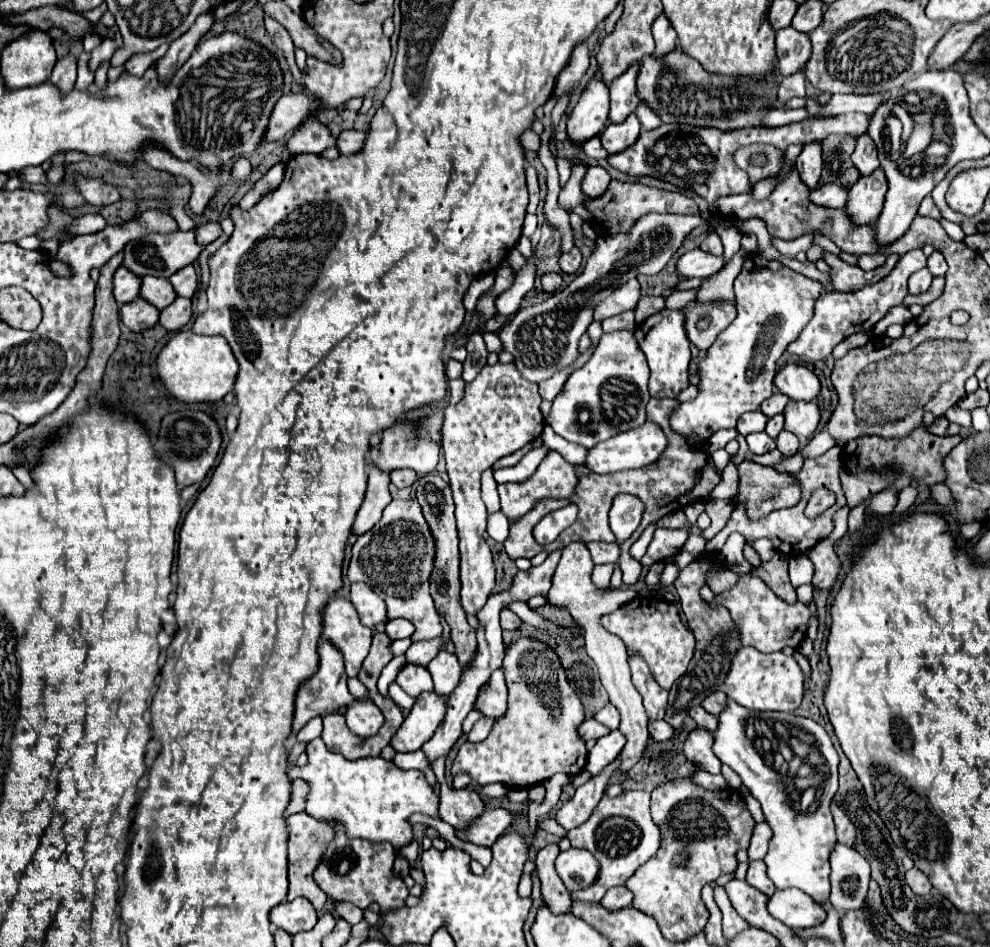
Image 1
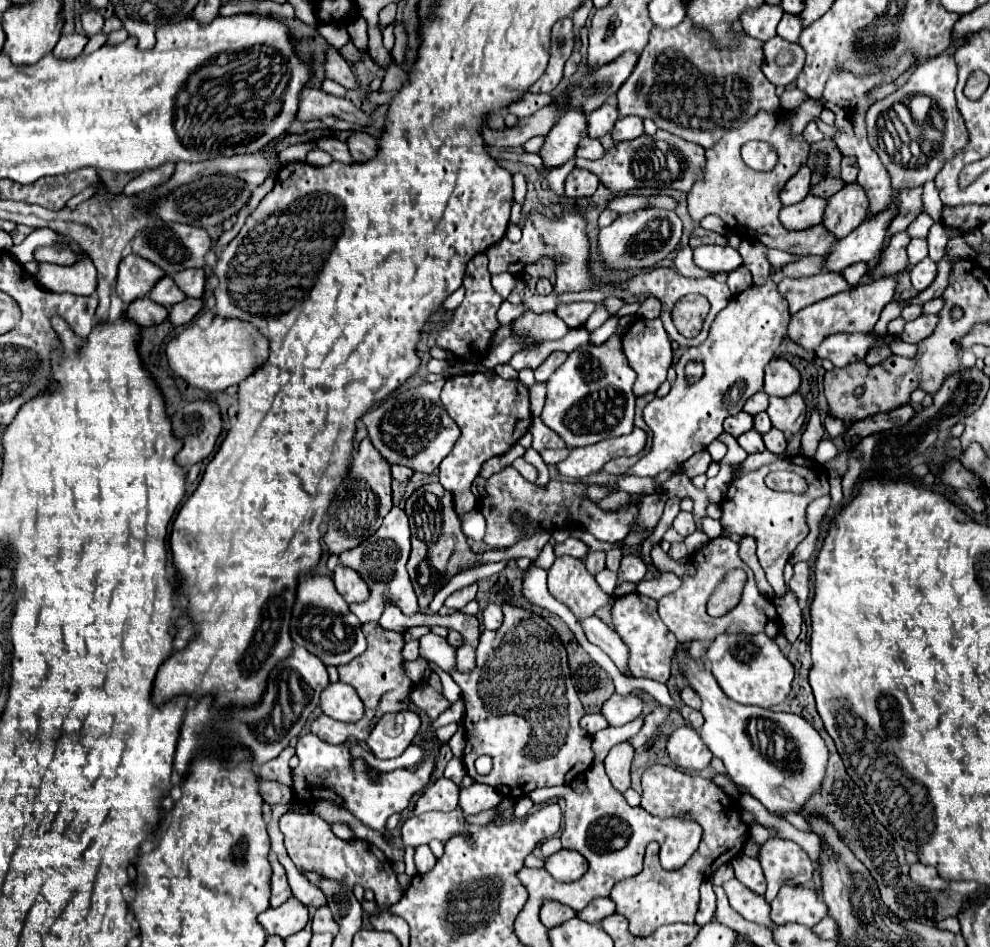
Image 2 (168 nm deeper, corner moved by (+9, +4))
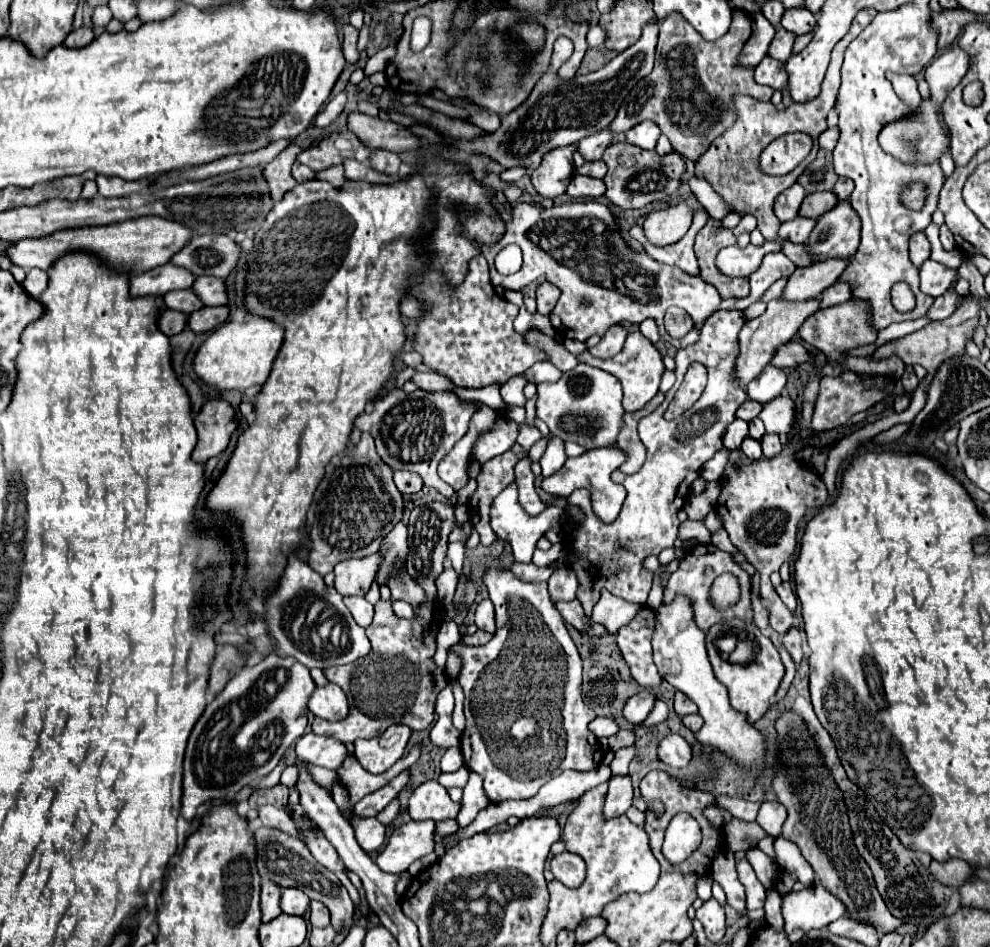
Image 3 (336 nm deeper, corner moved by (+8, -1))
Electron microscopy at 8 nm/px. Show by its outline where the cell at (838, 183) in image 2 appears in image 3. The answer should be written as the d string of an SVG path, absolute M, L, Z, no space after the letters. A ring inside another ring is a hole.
M813 192L809 196L805 196L799 214L803 218L819 218L821 214L825 214L827 210L831 210L837 204L837 196L833 192Z

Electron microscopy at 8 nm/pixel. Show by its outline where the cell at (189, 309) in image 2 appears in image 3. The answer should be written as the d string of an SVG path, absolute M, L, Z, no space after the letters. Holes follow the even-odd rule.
M217 306L217 308L201 308L193 314L189 314L189 328L197 334L215 330L229 318L229 306Z

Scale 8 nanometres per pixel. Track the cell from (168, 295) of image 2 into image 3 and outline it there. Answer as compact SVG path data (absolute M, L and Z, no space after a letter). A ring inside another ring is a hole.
M173 290L163 296L163 302L169 310L179 310L183 314L191 314L195 310L201 310L205 304L193 294L193 290Z

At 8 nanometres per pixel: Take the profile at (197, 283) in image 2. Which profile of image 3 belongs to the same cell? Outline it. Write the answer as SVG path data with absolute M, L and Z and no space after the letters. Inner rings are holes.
M201 276L193 284L193 292L203 300L205 306L225 306L227 304L227 286L221 278Z

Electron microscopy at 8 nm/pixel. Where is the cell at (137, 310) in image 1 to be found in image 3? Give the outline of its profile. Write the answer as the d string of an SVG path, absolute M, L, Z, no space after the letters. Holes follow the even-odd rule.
M163 310L163 314L161 314L161 322L159 322L159 326L161 326L161 330L167 334L167 336L175 336L175 334L179 334L179 332L183 332L183 328L187 326L187 314L183 314L183 312L177 312L177 310Z

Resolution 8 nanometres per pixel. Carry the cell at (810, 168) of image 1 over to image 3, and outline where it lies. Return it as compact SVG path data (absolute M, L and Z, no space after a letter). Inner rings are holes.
M793 184L789 190L781 192L775 200L775 214L781 222L787 222L787 220L793 220L799 212L799 206L805 198L805 190L801 184Z

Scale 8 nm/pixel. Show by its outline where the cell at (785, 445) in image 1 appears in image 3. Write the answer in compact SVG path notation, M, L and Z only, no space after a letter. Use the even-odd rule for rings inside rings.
M765 434L761 438L761 446L763 446L763 456L765 458L777 456L781 452L781 442L779 442L779 436L777 434Z

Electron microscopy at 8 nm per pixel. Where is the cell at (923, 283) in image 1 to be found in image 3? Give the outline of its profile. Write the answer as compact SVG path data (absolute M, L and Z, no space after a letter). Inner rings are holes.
M927 260L921 266L921 292L929 296L941 296L953 286L957 278L959 278L957 270L935 260Z

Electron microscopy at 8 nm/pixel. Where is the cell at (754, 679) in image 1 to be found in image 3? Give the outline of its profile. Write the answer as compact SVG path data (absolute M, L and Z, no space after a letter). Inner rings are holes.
M733 618L733 622L721 622L721 626L711 626L707 630L707 652L713 666L713 672L719 682L723 682L729 690L731 706L743 714L747 714L749 724L755 724L771 706L771 698L775 696L779 682L785 674L781 656L773 642L761 634L761 630L753 622L741 622L741 618ZM747 642L749 654L743 660L737 660L737 644Z

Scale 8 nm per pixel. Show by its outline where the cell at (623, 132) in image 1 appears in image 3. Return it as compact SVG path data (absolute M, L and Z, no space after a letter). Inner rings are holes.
M645 120L645 122L637 124L637 126L633 126L625 136L627 136L629 142L633 142L633 144L645 148L645 150L655 150L657 140L661 136L661 130L659 130L659 126L655 122Z

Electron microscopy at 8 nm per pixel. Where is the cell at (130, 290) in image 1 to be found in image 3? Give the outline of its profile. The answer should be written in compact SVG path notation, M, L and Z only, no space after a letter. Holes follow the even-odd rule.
M163 264L153 270L147 270L139 276L131 276L131 294L133 296L157 296L171 290L187 290L195 282L195 276L181 266Z

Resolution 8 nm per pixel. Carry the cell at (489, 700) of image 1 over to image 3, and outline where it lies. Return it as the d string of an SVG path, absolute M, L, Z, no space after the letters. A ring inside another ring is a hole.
M419 746L413 748L413 750L409 752L409 756L403 756L401 760L397 760L387 772L383 772L383 774L379 774L379 776L373 776L373 774L369 774L367 770L361 770L361 764L359 764L351 754L347 754L347 758L345 758L345 762L341 764L341 768L337 770L337 774L339 774L341 786L343 786L343 788L347 790L347 794L349 794L349 804L353 806L353 804L357 804L363 796L367 796L367 794L383 788L383 786L385 786L387 782L391 782L399 772L407 770L417 758L419 758Z

